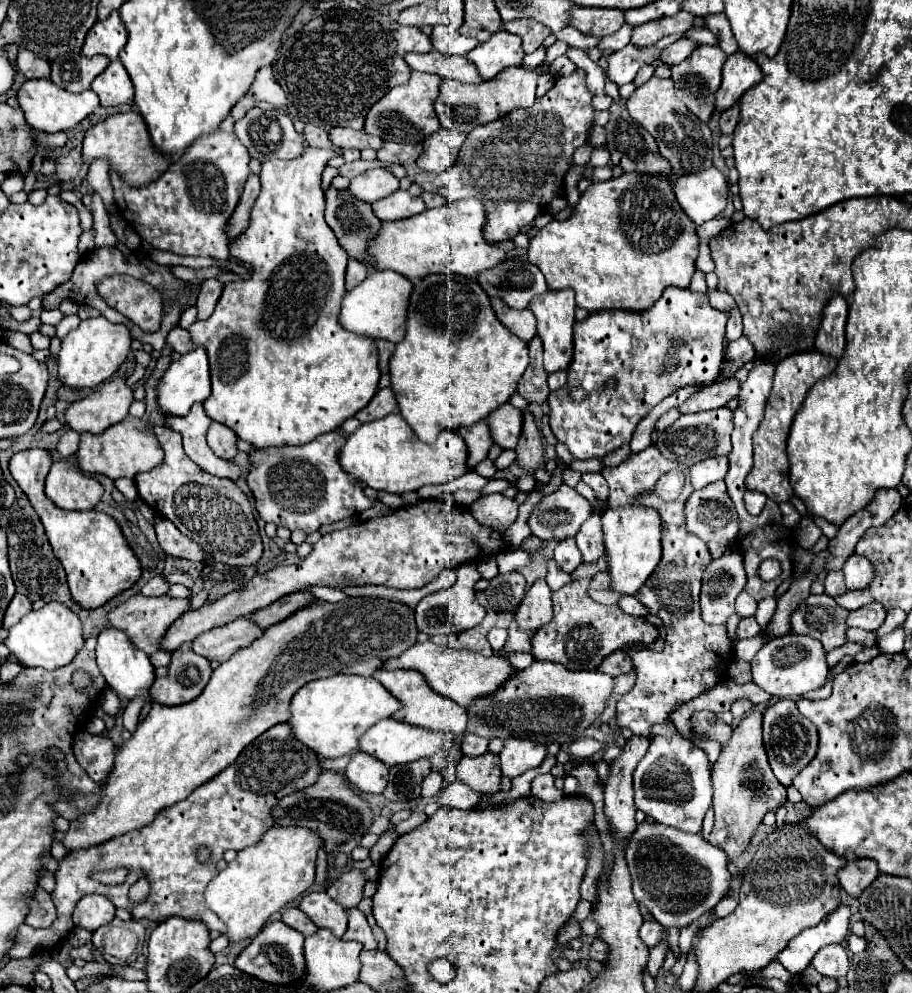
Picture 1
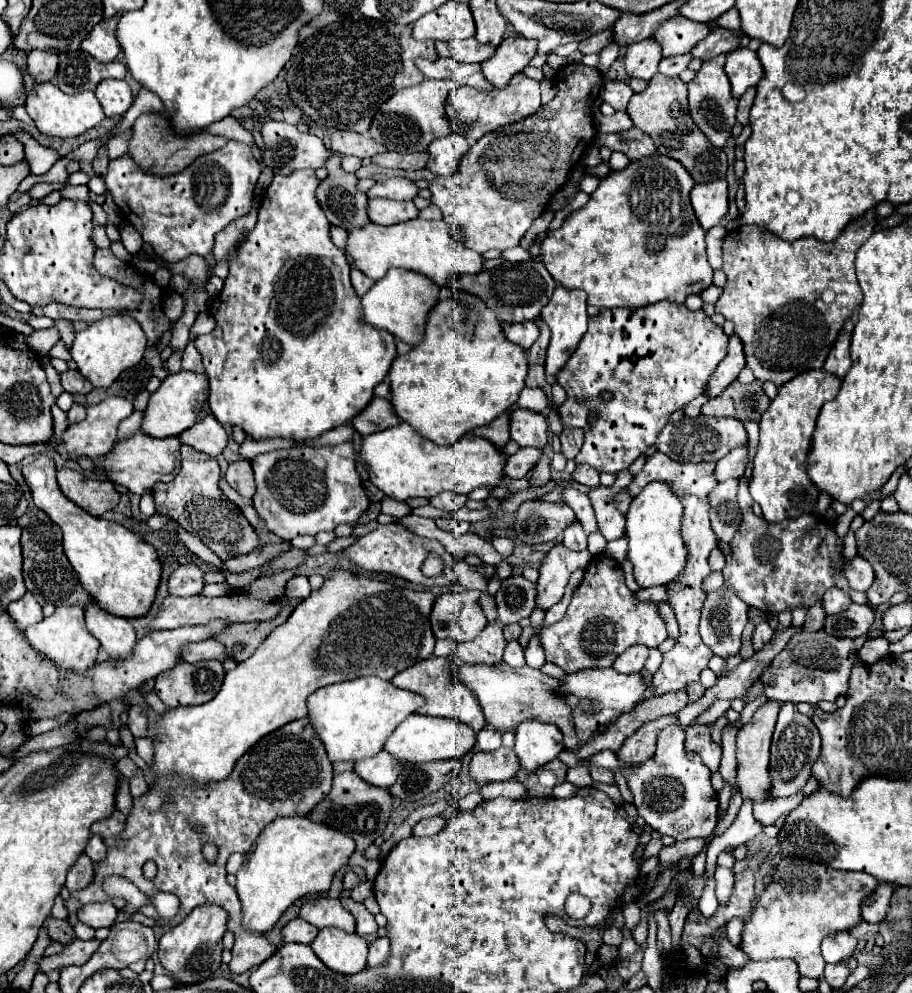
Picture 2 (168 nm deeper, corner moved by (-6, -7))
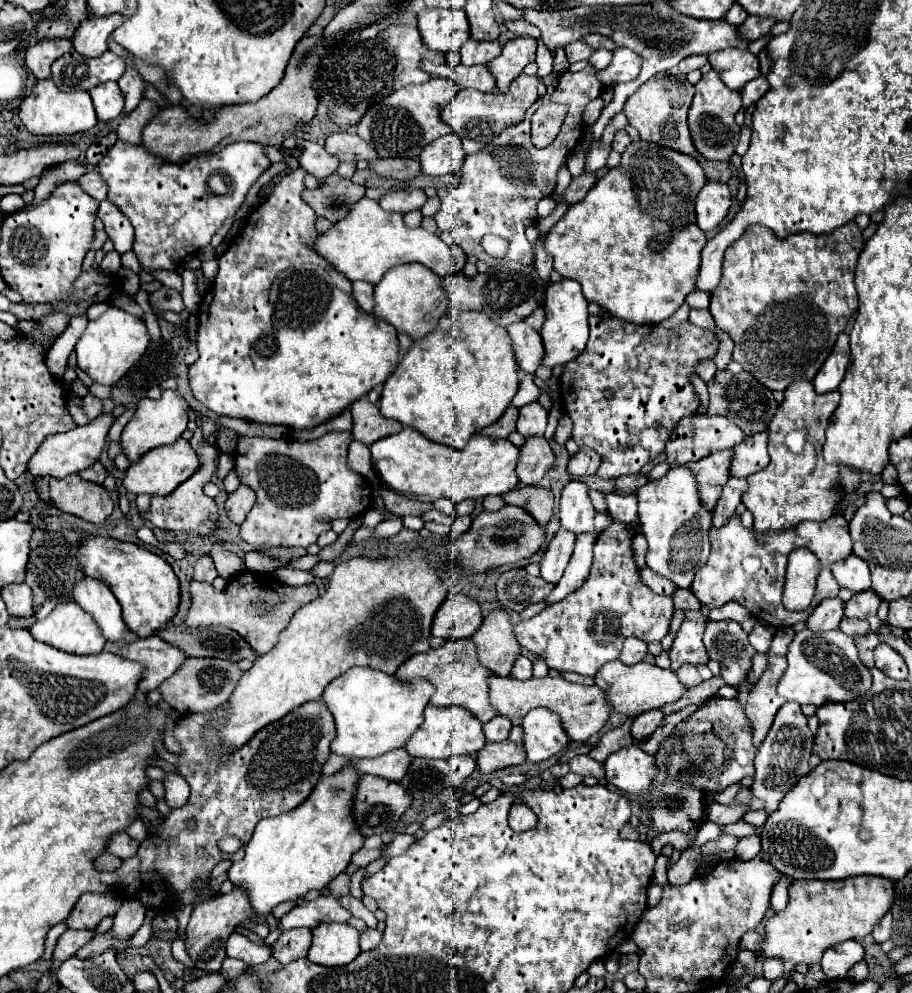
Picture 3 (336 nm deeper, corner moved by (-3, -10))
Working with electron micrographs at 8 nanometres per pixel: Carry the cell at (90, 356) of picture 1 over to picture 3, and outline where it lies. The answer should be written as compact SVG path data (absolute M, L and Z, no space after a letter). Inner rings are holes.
M109 306L97 320L87 324L87 330L77 340L77 366L91 376L93 382L113 386L123 378L123 374L145 354L149 346L149 336L145 322L137 316L127 314L117 306Z

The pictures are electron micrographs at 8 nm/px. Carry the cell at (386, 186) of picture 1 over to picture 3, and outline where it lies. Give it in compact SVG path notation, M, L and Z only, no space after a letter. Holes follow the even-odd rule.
M405 188L405 190L393 190L393 192L387 192L385 196L381 196L377 202L383 210L389 210L389 212L411 212L411 210L417 210L425 204L427 196L423 190L419 188Z

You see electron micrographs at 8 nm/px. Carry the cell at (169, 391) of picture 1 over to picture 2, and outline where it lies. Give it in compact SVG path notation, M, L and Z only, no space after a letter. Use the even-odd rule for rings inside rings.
M174 373L168 375L166 381L162 381L160 389L156 393L150 395L148 399L148 407L142 419L142 433L150 435L150 437L176 437L182 431L190 429L196 423L198 417L198 401L202 401L206 397L208 391L208 377L206 375L198 375L198 373Z

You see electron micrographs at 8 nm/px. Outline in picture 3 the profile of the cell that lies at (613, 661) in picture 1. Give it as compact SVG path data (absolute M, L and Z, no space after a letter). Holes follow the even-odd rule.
M629 638L629 640L625 640L625 644L623 644L623 650L621 650L619 660L621 660L623 664L631 666L631 664L641 662L641 660L645 658L645 654L647 654L647 644L645 644L643 640Z

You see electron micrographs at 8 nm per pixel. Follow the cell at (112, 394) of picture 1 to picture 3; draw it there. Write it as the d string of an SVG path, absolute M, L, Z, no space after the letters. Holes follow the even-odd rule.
M101 414L85 426L75 426L69 432L49 436L49 440L45 440L45 444L41 444L41 448L35 452L33 460L29 462L29 472L33 476L49 474L53 478L65 478L69 474L77 474L77 472L93 466L105 448L105 438L107 438L109 428L113 426L113 420L115 420L113 414Z

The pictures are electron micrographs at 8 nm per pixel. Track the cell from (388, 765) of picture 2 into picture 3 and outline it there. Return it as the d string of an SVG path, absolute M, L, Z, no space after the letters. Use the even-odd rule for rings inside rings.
M403 748L391 750L383 756L369 760L353 760L353 768L357 768L357 772L373 774L391 782L399 782L401 776L405 776L409 764L411 764L411 756Z

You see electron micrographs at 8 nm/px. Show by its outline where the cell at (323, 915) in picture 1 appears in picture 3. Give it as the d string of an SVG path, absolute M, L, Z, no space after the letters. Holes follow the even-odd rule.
M323 894L315 900L303 902L295 906L291 912L287 912L279 920L281 930L291 930L291 928L315 928L323 922L349 922L351 912L345 910L337 898L331 894Z

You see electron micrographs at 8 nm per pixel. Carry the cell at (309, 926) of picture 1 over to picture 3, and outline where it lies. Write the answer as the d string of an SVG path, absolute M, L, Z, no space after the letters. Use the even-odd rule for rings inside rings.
M297 928L297 930L285 930L279 936L279 940L271 946L271 950L281 964L289 964L297 958L305 958L309 946L311 946L311 930Z

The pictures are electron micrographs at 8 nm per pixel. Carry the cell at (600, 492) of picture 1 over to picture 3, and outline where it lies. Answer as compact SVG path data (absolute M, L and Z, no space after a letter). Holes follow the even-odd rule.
M581 448L569 462L569 474L573 480L585 480L589 476L595 476L597 468L601 464L601 458L591 448Z

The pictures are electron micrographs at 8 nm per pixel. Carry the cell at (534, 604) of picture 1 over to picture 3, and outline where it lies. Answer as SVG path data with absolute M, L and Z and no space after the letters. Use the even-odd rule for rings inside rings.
M559 528L555 538L549 542L539 566L541 566L541 578L549 580L551 584L557 584L571 560L575 544L575 534Z

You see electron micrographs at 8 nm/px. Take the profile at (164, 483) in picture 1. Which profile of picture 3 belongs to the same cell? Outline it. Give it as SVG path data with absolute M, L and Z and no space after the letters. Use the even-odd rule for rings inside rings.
M197 427L194 431L193 438L189 440L191 448L195 450L195 454L199 456L199 468L197 472L185 480L183 484L179 484L169 496L153 496L151 500L151 508L147 514L143 514L145 520L149 520L153 526L161 528L161 530L185 530L185 532L195 532L203 538L211 538L213 530L217 528L217 520L219 520L219 508L215 504L213 498L205 496L203 486L207 482L211 482L211 478L215 476L215 458L219 456L219 448L217 446L209 446L203 442L202 428Z

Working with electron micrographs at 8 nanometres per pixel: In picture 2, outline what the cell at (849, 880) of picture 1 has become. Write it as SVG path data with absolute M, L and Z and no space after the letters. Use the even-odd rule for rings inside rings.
M880 883L876 887L876 893L872 893L872 897L868 901L864 901L864 905L862 905L864 921L872 923L872 925L878 925L878 923L886 921L888 907L890 907L890 897L892 897L892 885Z

